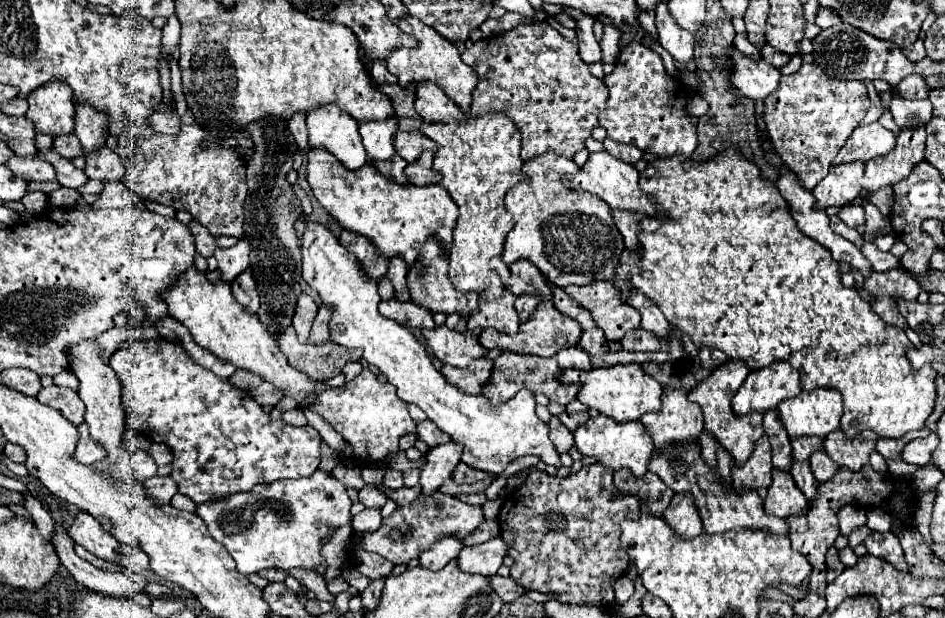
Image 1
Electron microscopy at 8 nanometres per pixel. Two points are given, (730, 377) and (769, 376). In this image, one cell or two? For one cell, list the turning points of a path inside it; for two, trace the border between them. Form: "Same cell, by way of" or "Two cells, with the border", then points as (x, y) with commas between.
Two cells, with the border (751, 370), (736, 395), (732, 397), (731, 406), (736, 415), (763, 414)

